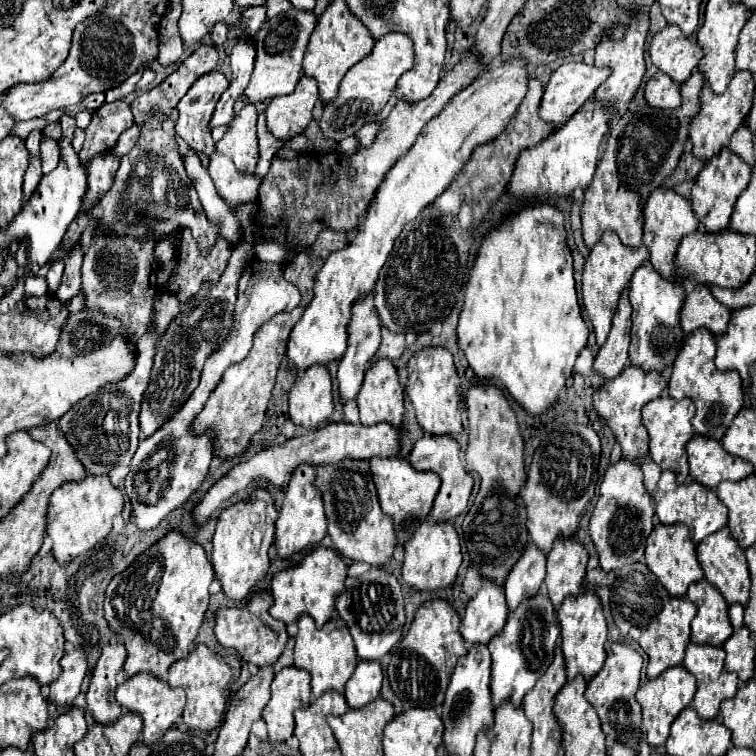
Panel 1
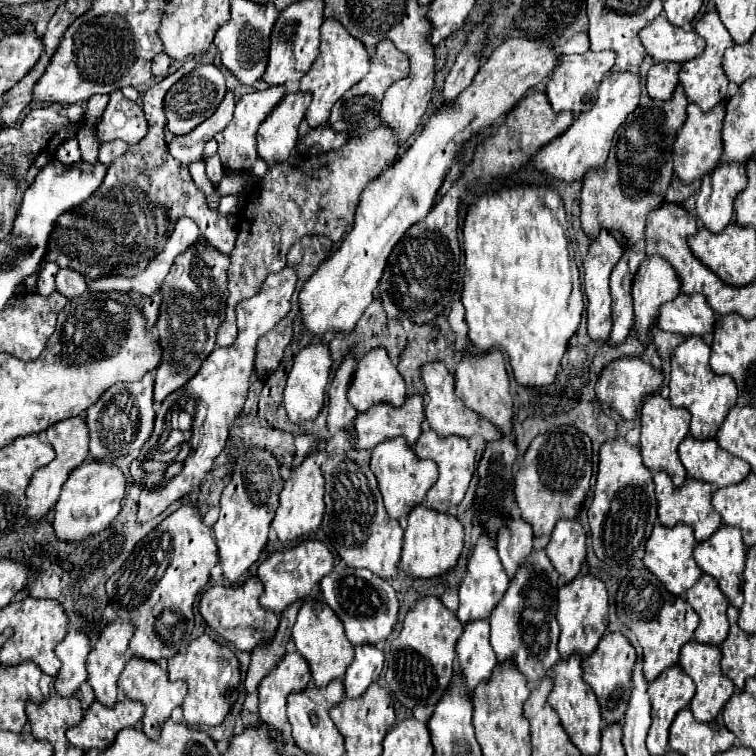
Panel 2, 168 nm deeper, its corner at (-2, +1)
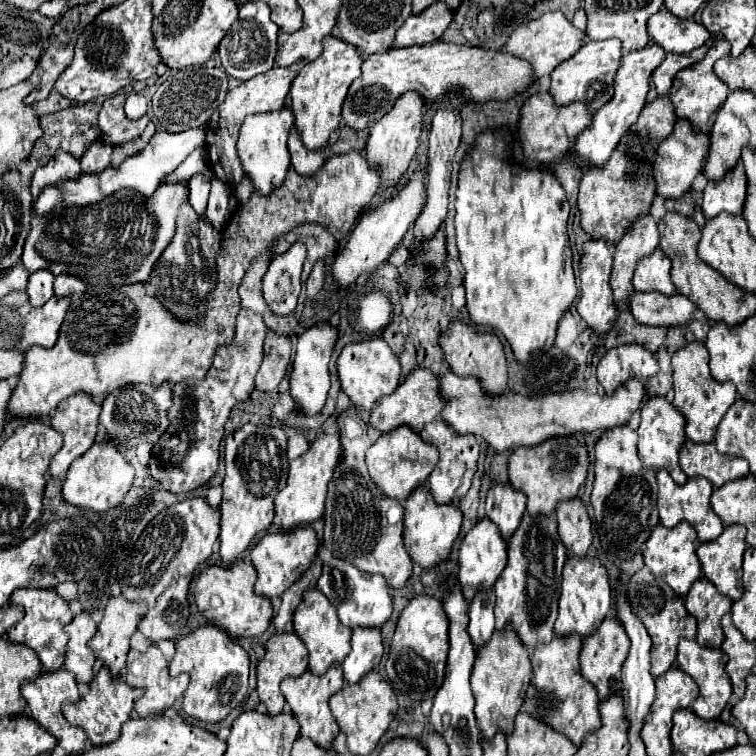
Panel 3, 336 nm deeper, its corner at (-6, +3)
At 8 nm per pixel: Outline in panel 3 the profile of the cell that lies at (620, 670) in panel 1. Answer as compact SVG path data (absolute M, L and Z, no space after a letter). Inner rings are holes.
M608 616L602 622L602 626L590 638L584 640L584 646L580 652L580 670L582 670L582 676L594 684L602 702L622 692L622 686L620 686L622 684L622 664L626 662L628 650L630 650L630 640L626 638L622 624L614 620L612 616Z

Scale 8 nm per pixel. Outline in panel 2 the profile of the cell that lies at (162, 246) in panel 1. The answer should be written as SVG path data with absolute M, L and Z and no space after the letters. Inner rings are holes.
M196 240L178 254L168 276L164 278L162 308L156 320L156 334L162 344L162 362L156 370L154 400L160 404L170 392L182 388L202 366L206 356L216 348L216 330L226 312L226 282L230 258L212 248L206 240Z

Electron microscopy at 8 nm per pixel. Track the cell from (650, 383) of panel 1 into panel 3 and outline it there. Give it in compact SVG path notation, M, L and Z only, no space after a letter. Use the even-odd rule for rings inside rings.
M616 346L604 354L598 364L598 382L606 390L606 394L614 394L620 386L624 386L632 378L648 380L660 372L658 360L646 348L632 346Z

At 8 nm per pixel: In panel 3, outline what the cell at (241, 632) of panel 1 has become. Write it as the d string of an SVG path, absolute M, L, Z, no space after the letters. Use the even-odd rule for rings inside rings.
M236 562L230 568L210 566L194 580L194 600L198 612L214 626L230 632L234 638L258 638L262 636L272 622L272 604L268 598L254 594L258 572L250 562Z

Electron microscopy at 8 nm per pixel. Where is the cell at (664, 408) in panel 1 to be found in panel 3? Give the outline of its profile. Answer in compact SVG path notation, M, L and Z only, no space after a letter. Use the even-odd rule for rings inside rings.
M652 396L644 402L642 406L642 424L638 428L638 456L642 460L644 466L654 468L654 470L668 470L670 476L674 478L676 484L684 484L688 478L686 474L682 474L682 468L678 464L678 450L682 448L682 442L686 440L684 434L684 414L678 412L678 408L674 408L666 398L662 396Z

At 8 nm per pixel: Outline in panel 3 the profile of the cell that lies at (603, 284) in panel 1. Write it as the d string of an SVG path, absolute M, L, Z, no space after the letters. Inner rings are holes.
M590 240L584 244L584 254L580 258L580 300L578 300L578 312L582 316L582 320L588 324L590 330L594 330L596 334L606 334L608 330L612 330L616 318L618 318L618 310L612 302L612 288L608 288L608 280L610 280L610 270L612 270L612 250L608 248L606 240Z

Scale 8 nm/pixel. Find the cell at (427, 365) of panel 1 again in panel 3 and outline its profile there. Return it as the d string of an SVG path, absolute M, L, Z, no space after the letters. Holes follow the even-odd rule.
M446 372L440 378L440 394L444 400L442 420L452 426L458 434L476 434L482 436L496 452L514 450L516 446L534 446L544 442L550 436L566 436L574 432L592 432L608 430L620 424L626 424L632 412L640 406L646 396L642 382L630 382L616 390L616 394L590 394L584 390L568 390L560 394L548 394L544 398L528 400L512 392L496 398L488 398L478 380L460 378L454 372Z

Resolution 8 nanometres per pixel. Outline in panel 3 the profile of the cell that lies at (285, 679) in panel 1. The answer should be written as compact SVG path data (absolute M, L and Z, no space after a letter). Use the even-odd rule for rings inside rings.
M294 632L266 642L266 656L258 664L258 696L266 704L266 712L276 716L284 710L284 696L280 682L284 678L298 678L308 670L308 650Z

